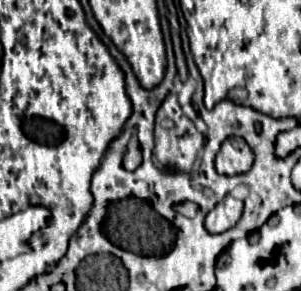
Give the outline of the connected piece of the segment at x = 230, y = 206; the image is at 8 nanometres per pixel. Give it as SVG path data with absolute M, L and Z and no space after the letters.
M225 196L207 216L205 216L205 228L211 234L219 234L225 232L229 228L233 228L243 212L243 202L233 198L233 196Z

